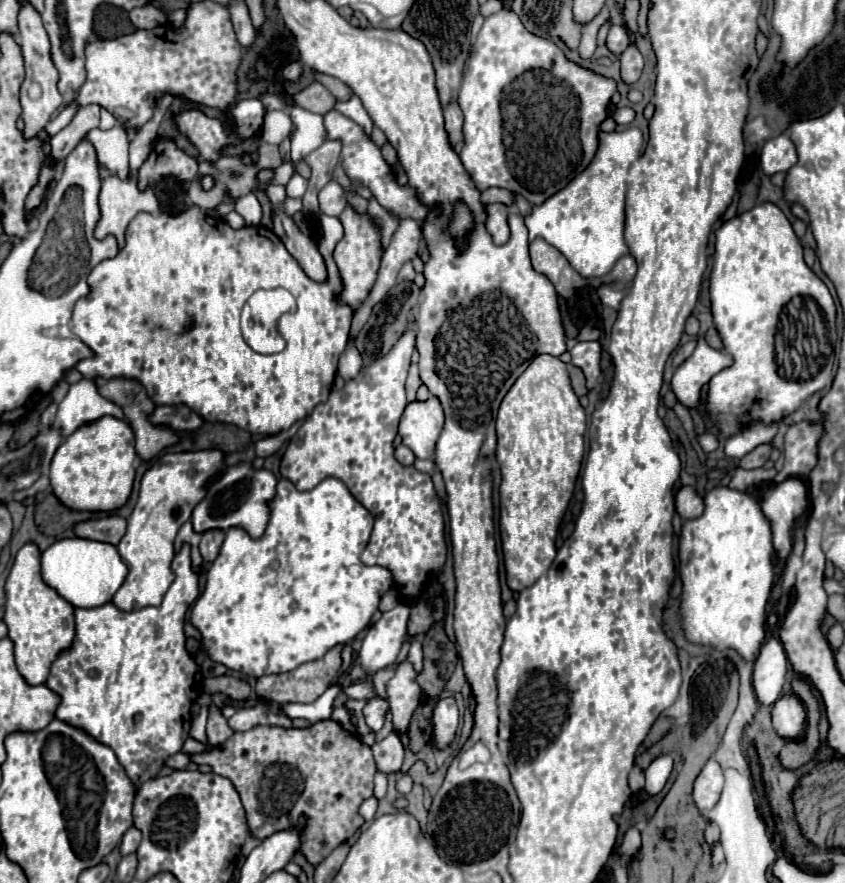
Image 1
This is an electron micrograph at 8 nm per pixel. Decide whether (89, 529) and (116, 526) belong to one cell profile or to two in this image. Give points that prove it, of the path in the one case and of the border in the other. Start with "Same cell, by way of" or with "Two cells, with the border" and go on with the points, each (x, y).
Same cell, by way of (101, 525)

